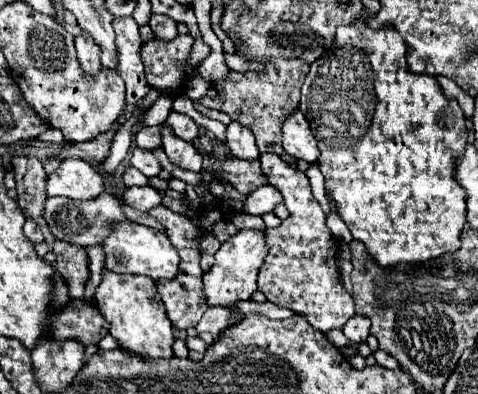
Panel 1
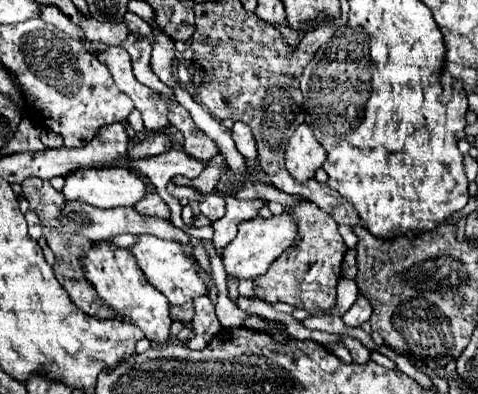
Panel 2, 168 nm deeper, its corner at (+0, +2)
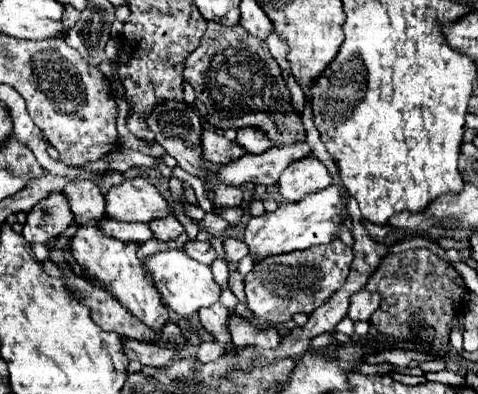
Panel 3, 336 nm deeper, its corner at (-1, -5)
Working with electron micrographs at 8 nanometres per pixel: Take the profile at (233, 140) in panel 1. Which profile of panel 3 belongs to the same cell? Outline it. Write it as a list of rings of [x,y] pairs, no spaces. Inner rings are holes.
[[[237,129],[237,143],[247,151],[247,153],[263,153],[269,149],[269,139],[261,135],[257,129]]]

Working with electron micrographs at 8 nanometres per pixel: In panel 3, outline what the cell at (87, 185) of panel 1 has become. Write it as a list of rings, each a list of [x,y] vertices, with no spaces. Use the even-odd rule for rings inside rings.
[[[135,177],[131,181],[123,181],[119,185],[113,185],[105,195],[105,213],[107,217],[115,221],[127,221],[127,223],[149,223],[151,219],[159,219],[165,215],[171,215],[167,201],[159,195],[155,185],[151,185],[143,177]]]

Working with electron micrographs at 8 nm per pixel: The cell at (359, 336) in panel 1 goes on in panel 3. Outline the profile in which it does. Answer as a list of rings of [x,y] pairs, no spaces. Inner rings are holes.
[[[361,289],[359,293],[353,295],[351,305],[349,305],[349,319],[351,321],[367,321],[371,313],[379,307],[379,295],[371,293],[367,289]]]

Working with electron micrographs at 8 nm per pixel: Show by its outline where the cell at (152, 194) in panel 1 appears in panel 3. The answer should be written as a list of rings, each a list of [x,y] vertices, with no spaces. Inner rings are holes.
[[[167,215],[163,219],[153,219],[149,223],[149,229],[155,233],[157,239],[161,241],[169,241],[169,239],[177,239],[185,229],[183,225],[173,217],[173,215]]]

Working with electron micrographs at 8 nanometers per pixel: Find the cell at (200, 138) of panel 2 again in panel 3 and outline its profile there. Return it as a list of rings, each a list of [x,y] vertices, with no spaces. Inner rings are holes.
[[[203,127],[203,133],[201,133],[197,147],[201,149],[203,159],[211,161],[213,165],[229,163],[229,159],[237,159],[243,153],[241,147],[237,147],[235,141],[225,139],[213,127]]]

